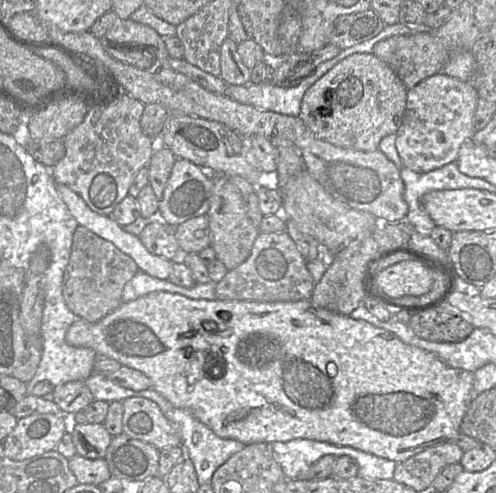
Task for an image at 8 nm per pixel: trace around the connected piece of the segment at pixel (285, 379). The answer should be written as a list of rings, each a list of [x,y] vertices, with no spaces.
[[[152,292],[121,305],[98,322],[77,319],[68,328],[65,340],[69,345],[93,349],[97,356],[115,359],[122,366],[144,373],[151,380],[151,388],[173,406],[190,412],[217,436],[243,444],[287,442],[296,438],[349,446],[396,463],[439,444],[452,442],[460,433],[462,419],[474,397],[472,372],[451,368],[437,355],[404,343],[395,334],[374,326],[366,320],[314,306],[310,300],[286,302],[223,301],[191,299],[168,292]]]

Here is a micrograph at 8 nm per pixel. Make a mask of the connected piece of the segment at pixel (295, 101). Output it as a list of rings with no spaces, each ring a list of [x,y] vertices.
[[[397,23],[394,25],[386,25],[381,33],[379,33],[374,38],[363,42],[361,44],[355,45],[353,47],[349,47],[345,50],[342,50],[336,57],[320,64],[315,72],[303,79],[300,84],[295,87],[285,88],[281,86],[277,86],[272,83],[261,83],[261,84],[247,84],[245,86],[235,86],[228,85],[224,95],[228,98],[231,98],[237,102],[240,102],[243,105],[252,106],[258,110],[262,111],[271,111],[275,113],[279,113],[286,116],[299,117],[301,111],[302,99],[305,92],[323,75],[325,75],[328,71],[330,71],[335,65],[344,60],[345,58],[353,55],[353,54],[373,54],[374,47],[379,42],[395,37],[395,36],[404,36],[404,35],[412,35],[421,31],[431,31],[435,29],[427,29],[425,26],[408,26],[403,23]]]

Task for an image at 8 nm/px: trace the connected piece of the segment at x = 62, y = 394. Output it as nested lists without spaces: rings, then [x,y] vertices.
[[[70,381],[54,387],[53,401],[67,416],[73,416],[95,401],[85,381]]]

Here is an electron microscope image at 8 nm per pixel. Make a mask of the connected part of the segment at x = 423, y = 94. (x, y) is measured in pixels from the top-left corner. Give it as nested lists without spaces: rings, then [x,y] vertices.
[[[437,73],[408,90],[402,124],[396,133],[396,149],[404,165],[415,172],[428,172],[456,161],[461,145],[474,133],[479,95],[467,81]]]

